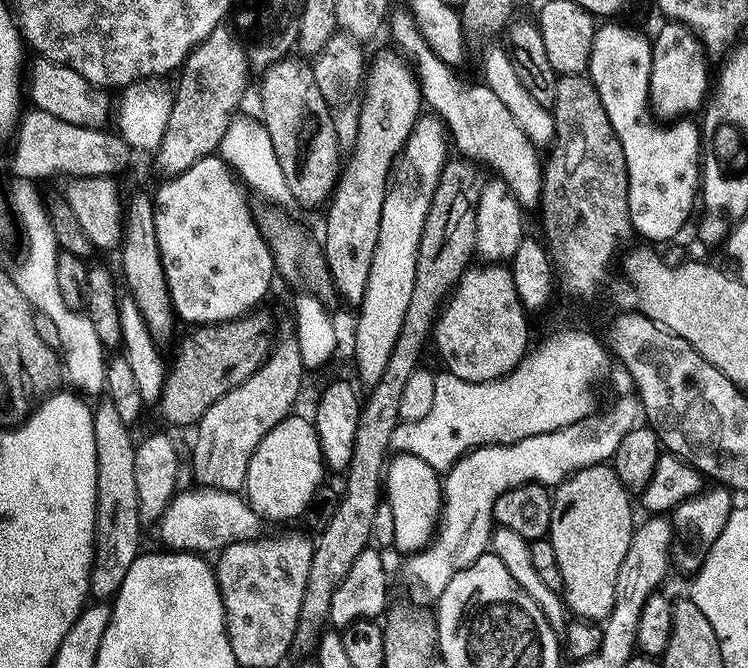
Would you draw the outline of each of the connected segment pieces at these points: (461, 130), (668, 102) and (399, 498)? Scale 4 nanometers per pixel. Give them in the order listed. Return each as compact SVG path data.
M407 10L393 11L386 21L392 27L392 40L397 49L414 65L416 80L420 83L420 95L423 103L428 104L433 113L446 125L447 135L461 157L483 166L489 173L495 174L512 191L514 198L524 210L535 209L540 203L542 190L542 156L536 145L518 130L510 110L498 99L498 94L490 90L483 82L463 84L455 76L453 65L442 62L426 46L426 38L418 30L412 13Z
M664 22L656 40L654 36L651 41L651 46L652 61L648 79L648 102L651 111L664 122L691 117L691 112L699 113L709 95L710 80L708 84L709 61L696 35L684 24Z
M395 453L387 463L384 496L392 516L392 536L403 554L419 552L435 535L443 507L443 485L439 473L418 456Z

